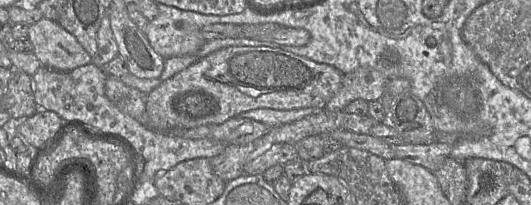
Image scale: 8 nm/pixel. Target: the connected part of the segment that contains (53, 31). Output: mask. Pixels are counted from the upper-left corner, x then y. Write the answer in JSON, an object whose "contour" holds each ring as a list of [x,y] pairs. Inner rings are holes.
{"contour":[[[42,18],[29,26],[28,37],[33,53],[42,66],[69,71],[92,62],[76,37],[57,22]]]}

